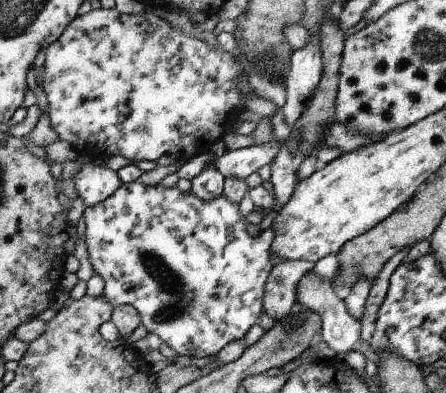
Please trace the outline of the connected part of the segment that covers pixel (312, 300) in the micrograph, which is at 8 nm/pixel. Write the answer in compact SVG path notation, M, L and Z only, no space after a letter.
M310 271L305 272L297 280L294 304L319 314L322 324L322 341L327 344L327 348L331 348L333 352L336 352L336 355L340 352L349 352L349 350L355 351L355 344L357 344L360 339L359 336L361 336L359 334L359 321L347 314L344 300L339 299L333 293L332 285L327 280L311 274Z

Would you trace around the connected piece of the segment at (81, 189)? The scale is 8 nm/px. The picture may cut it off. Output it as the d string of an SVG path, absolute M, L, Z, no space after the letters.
M87 159L87 164L83 164L79 172L72 177L75 184L74 194L86 207L105 200L121 186L115 171L104 165L95 165L89 159Z

